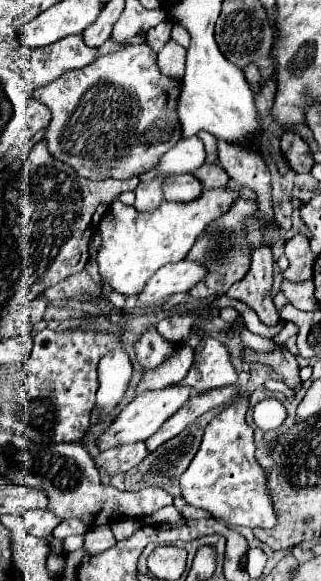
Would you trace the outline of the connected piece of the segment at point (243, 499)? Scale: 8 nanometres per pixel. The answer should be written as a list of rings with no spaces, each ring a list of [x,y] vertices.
[[[241,400],[211,420],[199,452],[181,476],[181,496],[187,504],[207,510],[219,522],[247,528],[273,528],[275,512],[265,488],[265,472],[255,462],[253,428],[245,422],[245,412],[247,400]]]

